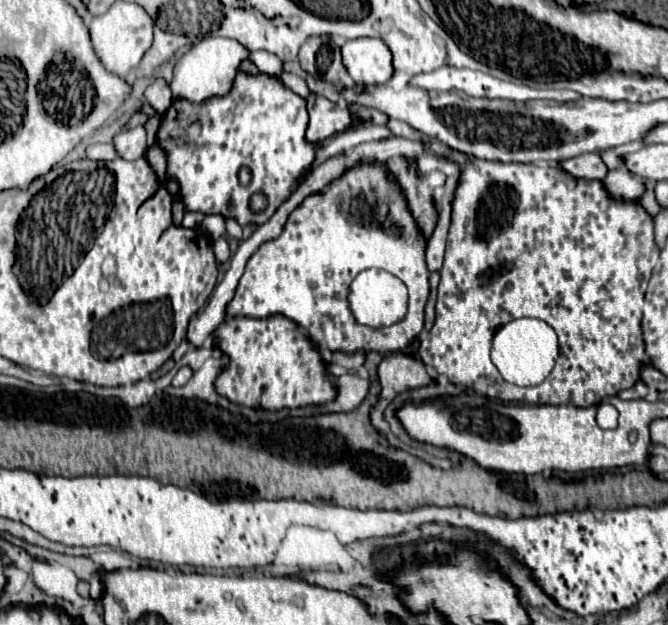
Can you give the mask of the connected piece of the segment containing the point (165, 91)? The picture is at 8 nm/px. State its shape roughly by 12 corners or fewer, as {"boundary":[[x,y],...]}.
{"boundary":[[155,79],[145,89],[147,103],[165,113],[171,91],[165,79]]}

